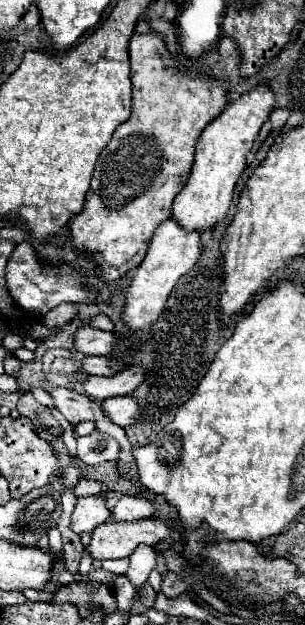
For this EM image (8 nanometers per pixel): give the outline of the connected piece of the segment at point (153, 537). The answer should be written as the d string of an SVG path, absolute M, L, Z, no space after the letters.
M143 518L133 522L103 522L93 528L89 552L93 558L127 558L139 544L155 546L169 538L171 526L157 518Z

